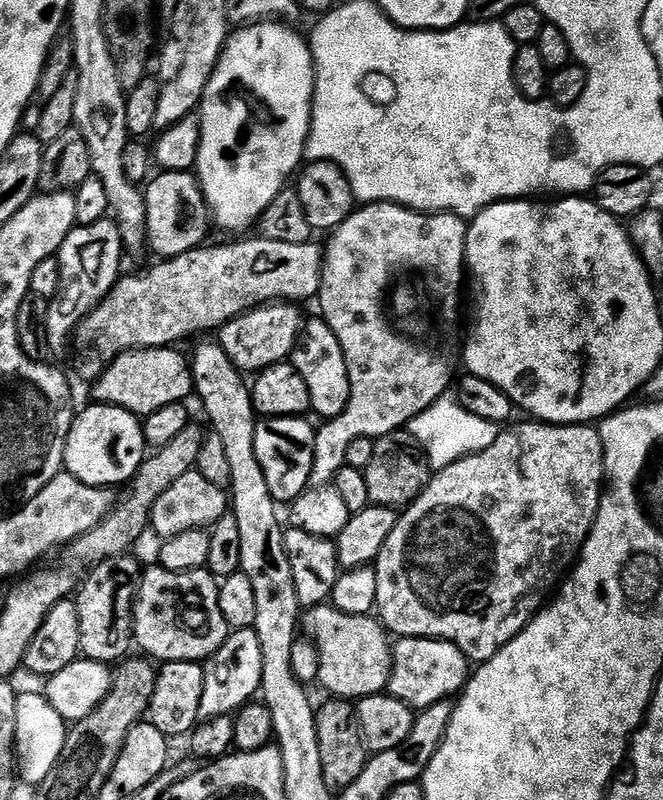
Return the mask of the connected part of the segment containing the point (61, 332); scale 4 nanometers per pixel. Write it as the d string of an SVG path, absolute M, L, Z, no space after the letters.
M112 218L96 221L92 225L79 225L73 228L66 242L62 242L58 253L60 290L46 308L46 343L53 353L69 351L76 323L116 285L122 275L120 259L125 259L125 256L120 225Z

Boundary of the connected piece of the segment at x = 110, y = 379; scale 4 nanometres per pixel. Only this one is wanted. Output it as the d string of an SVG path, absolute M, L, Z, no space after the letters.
M169 346L166 348L134 348L129 352L123 352L119 358L116 359L115 362L111 364L111 366L102 373L100 379L95 381L91 385L92 388L92 397L91 399L98 404L113 404L114 406L118 406L119 408L125 408L127 412L132 412L136 416L141 418L148 416L154 410L158 410L162 406L170 406L171 404L179 404L181 402L187 401L187 396L190 397L193 395L194 392L194 385L192 383L192 369L190 367L190 360L187 355L184 356L180 352L175 352L177 349L175 347Z

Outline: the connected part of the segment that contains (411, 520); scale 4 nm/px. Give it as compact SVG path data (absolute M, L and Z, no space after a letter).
M513 423L505 427L492 446L472 456L462 457L454 461L452 465L437 471L429 480L428 486L422 490L419 498L399 513L394 530L390 530L390 538L386 538L382 550L376 555L374 561L378 578L375 611L378 613L380 623L393 637L421 636L435 640L449 640L451 644L462 650L462 654L468 657L469 661L477 665L485 664L490 658L494 658L494 654L498 654L502 646L509 644L532 621L532 617L541 608L545 607L554 589L565 579L569 569L575 565L596 521L602 489L606 484L604 478L605 437L599 436L592 424L528 423L532 424Z

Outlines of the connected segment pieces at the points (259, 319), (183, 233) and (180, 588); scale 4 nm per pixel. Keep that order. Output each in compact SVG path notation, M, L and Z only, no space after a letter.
M292 302L257 304L224 325L222 329L224 349L241 373L256 374L261 368L283 364L291 357L300 342L300 333L303 332L306 323L306 316L296 308L299 307Z
M161 171L159 175L153 175L143 189L146 202L144 225L148 231L146 244L149 249L153 248L157 252L157 257L181 256L207 241L204 239L208 236L208 224L210 228L208 204L204 201L204 191L200 188L199 179L191 171Z
M159 566L145 567L132 606L135 647L156 662L207 661L223 646L230 631L226 618L222 618L222 606L218 606L219 593L217 577L207 567L185 572L171 572Z

